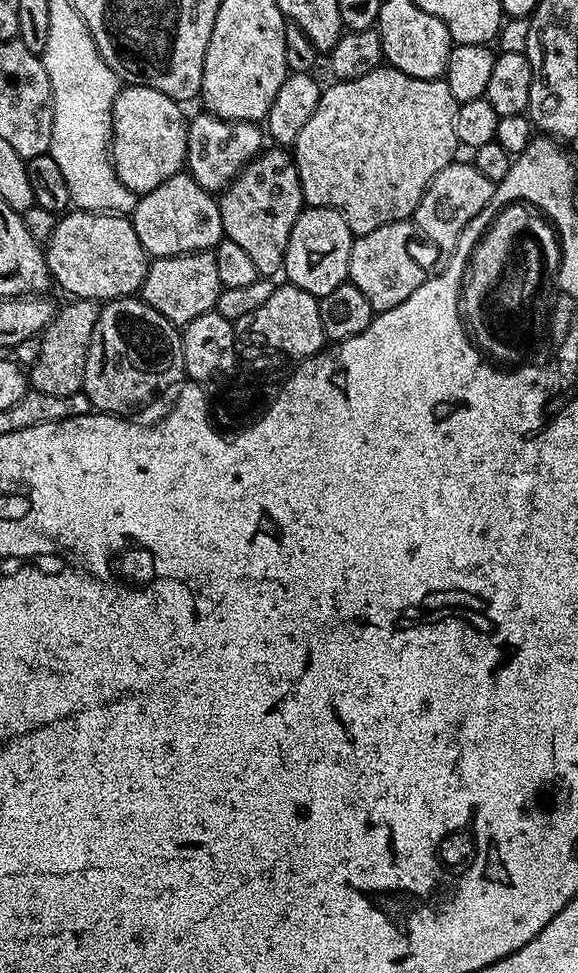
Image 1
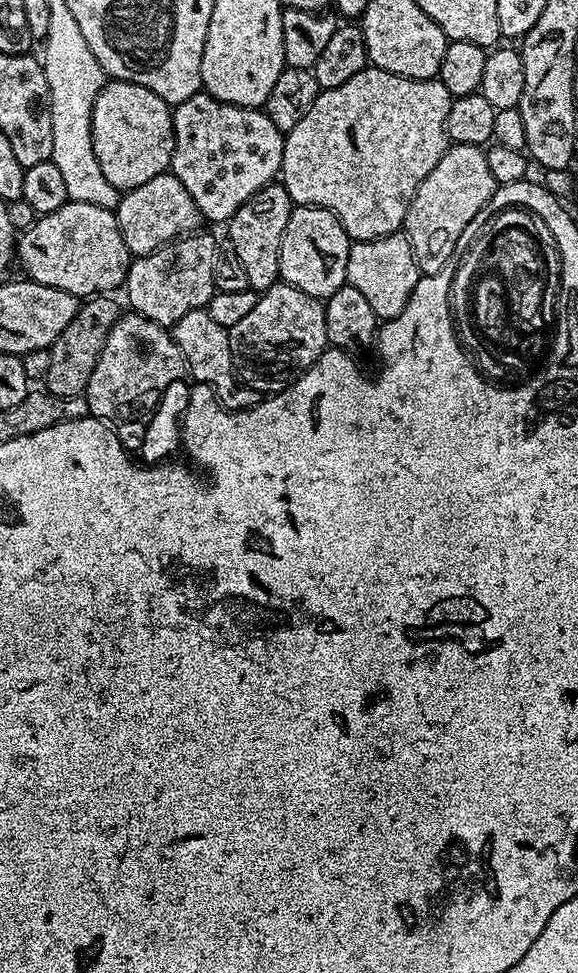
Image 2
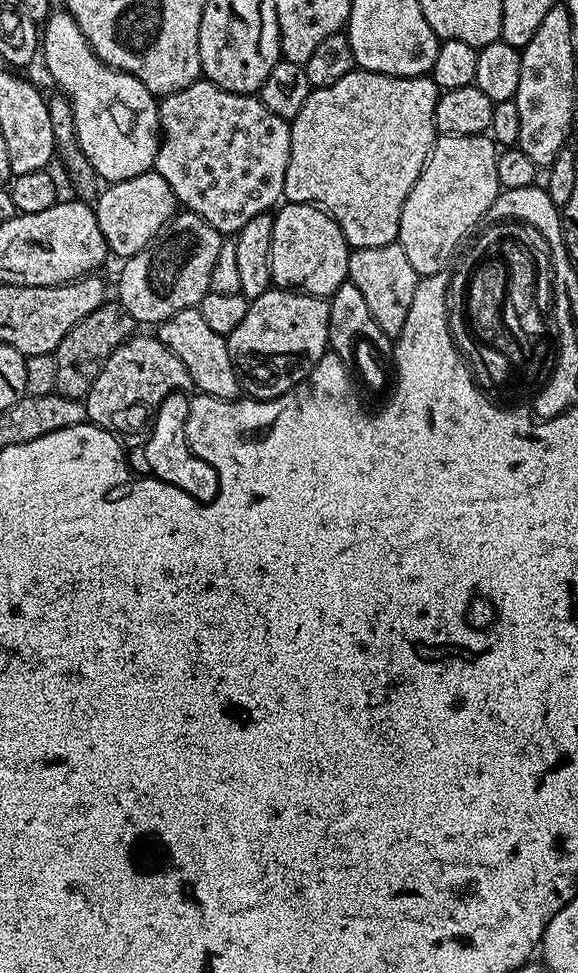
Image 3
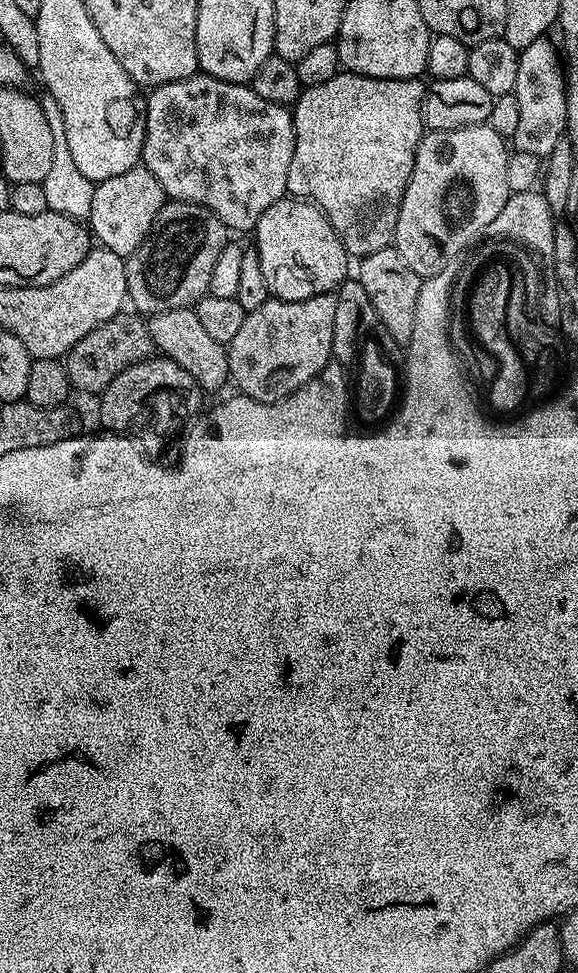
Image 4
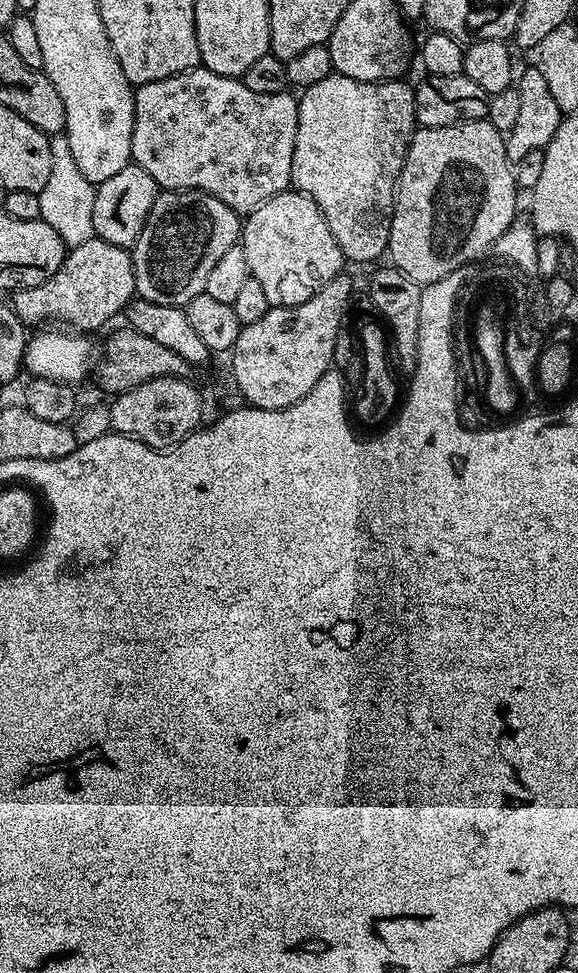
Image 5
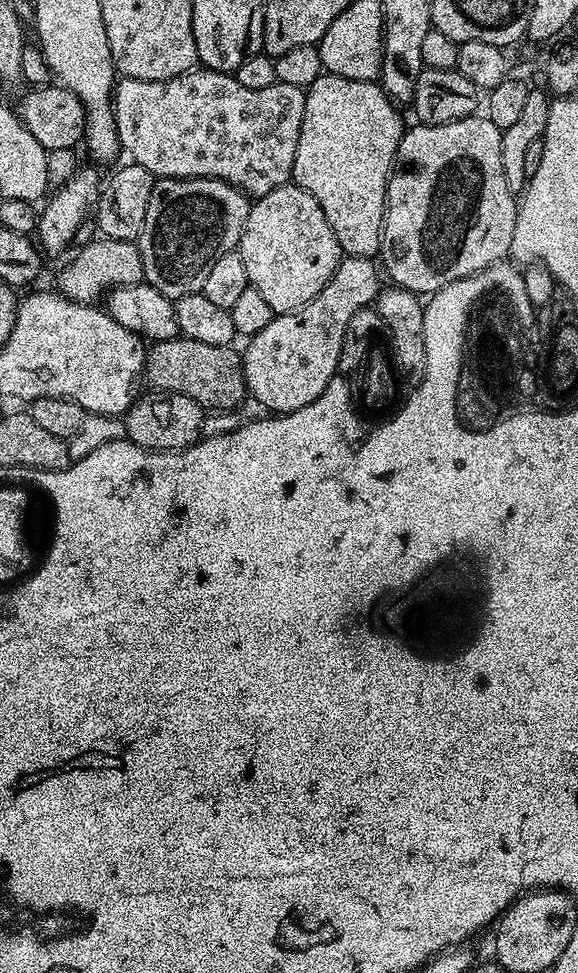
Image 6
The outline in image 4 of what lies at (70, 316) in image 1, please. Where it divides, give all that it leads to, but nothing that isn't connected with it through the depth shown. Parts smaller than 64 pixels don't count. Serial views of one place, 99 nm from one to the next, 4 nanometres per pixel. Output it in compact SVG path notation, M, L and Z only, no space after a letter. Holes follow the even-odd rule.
M121 314L110 318L110 322L102 322L102 326L90 330L90 334L68 352L63 365L68 372L68 383L75 391L77 388L80 392L99 394L114 382L114 378L118 378L118 374L122 374L122 370L153 355L147 323L139 315L131 315Z

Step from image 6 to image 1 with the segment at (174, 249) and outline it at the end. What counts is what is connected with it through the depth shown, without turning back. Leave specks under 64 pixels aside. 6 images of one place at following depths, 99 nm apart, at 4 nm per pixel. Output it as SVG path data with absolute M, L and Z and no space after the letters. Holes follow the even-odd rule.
M206 251L153 259L149 263L148 273L142 282L138 296L154 310L158 310L162 318L177 326L183 326L194 322L198 314L213 311L221 291L218 282L218 265L214 263L213 253Z

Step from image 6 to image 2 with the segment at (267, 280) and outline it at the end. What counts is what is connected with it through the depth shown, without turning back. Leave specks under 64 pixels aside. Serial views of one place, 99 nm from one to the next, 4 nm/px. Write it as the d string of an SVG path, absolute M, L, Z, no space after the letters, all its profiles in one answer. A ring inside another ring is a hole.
M293 207L282 234L280 280L323 302L347 281L350 241L340 219L325 208Z

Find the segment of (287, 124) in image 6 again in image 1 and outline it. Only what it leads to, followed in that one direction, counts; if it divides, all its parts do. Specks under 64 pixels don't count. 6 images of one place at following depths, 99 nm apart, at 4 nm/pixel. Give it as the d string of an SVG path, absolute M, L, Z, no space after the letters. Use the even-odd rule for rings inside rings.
M200 110L196 117L188 120L186 134L186 171L207 192L216 194L228 187L232 179L244 169L255 156L260 155L266 148L266 132L259 123L251 120L223 120L212 112Z

